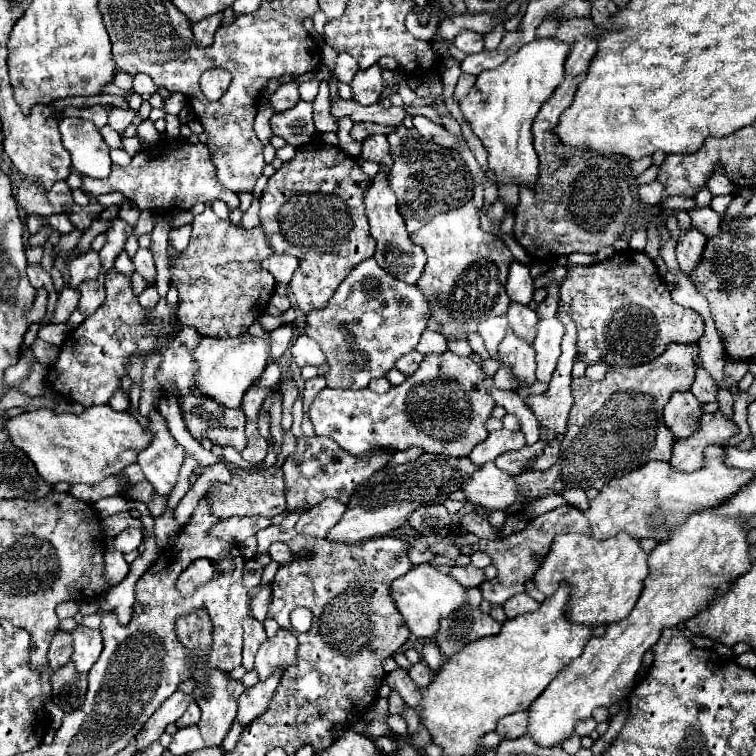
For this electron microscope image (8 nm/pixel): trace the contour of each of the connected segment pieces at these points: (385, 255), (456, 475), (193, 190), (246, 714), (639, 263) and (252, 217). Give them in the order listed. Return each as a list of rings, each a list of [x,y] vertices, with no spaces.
[[[380,166],[380,174],[374,178],[374,182],[370,184],[370,188],[366,190],[366,196],[364,196],[364,208],[366,208],[368,222],[370,222],[370,234],[376,240],[374,260],[378,262],[378,266],[382,266],[382,270],[392,274],[394,278],[408,282],[408,284],[416,284],[416,280],[420,278],[422,268],[426,264],[426,254],[420,246],[416,246],[410,240],[410,236],[406,232],[406,224],[398,212],[396,194],[392,192],[392,188],[388,184],[388,170],[390,168]]]
[[[424,454],[416,462],[378,470],[374,476],[362,482],[358,490],[354,490],[350,502],[346,504],[346,512],[342,520],[334,528],[330,528],[326,540],[340,542],[340,544],[358,544],[370,538],[386,536],[388,532],[404,526],[408,514],[414,512],[416,508],[444,504],[448,494],[462,486],[464,482],[462,478],[466,474],[470,476],[476,470],[478,466],[474,466],[470,458],[446,458],[436,454]]]
[[[164,140],[148,150],[140,150],[128,166],[112,166],[112,174],[104,180],[82,178],[82,190],[90,196],[100,196],[108,192],[122,192],[128,200],[136,204],[138,210],[190,210],[194,204],[208,204],[212,200],[224,200],[232,210],[238,208],[240,200],[236,194],[224,190],[216,180],[216,170],[208,148],[198,142],[190,144],[186,140]]]
[[[274,674],[274,678],[266,678],[266,682],[258,682],[256,686],[248,688],[240,698],[238,698],[238,714],[234,718],[234,726],[230,728],[230,734],[226,734],[224,742],[222,742],[222,748],[226,752],[234,750],[242,730],[252,722],[256,720],[260,714],[264,714],[264,710],[268,708],[268,702],[280,682],[282,674]]]
[[[636,250],[616,252],[612,258],[590,266],[568,266],[568,276],[560,284],[558,308],[576,322],[578,360],[586,366],[596,362],[640,366],[658,358],[670,342],[689,344],[704,334],[702,316],[672,302],[652,258]]]
[[[254,198],[254,200],[252,200],[252,206],[244,212],[240,224],[242,224],[244,228],[248,228],[248,230],[254,228],[254,226],[258,226],[258,224],[260,224],[260,220],[258,220],[258,210],[260,210],[260,204],[258,204],[258,200]]]

